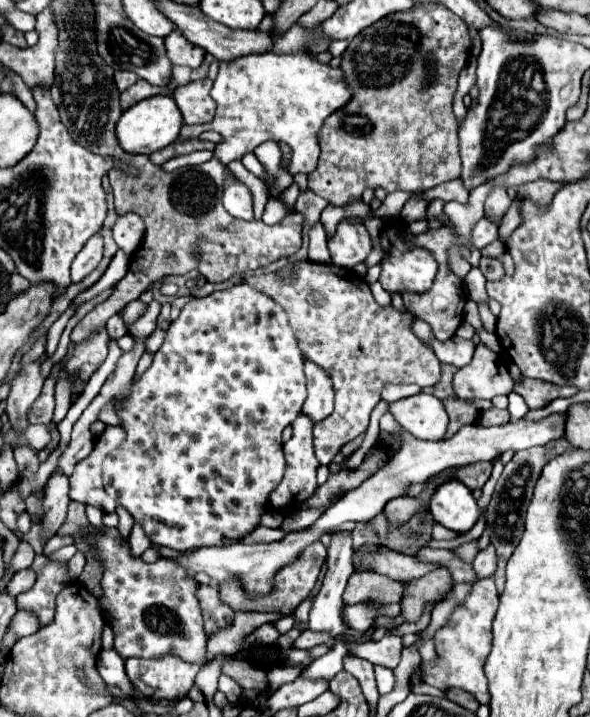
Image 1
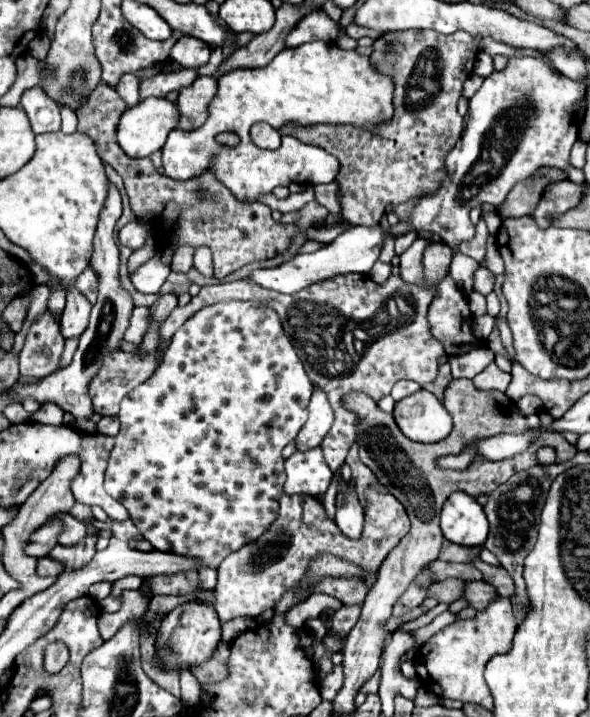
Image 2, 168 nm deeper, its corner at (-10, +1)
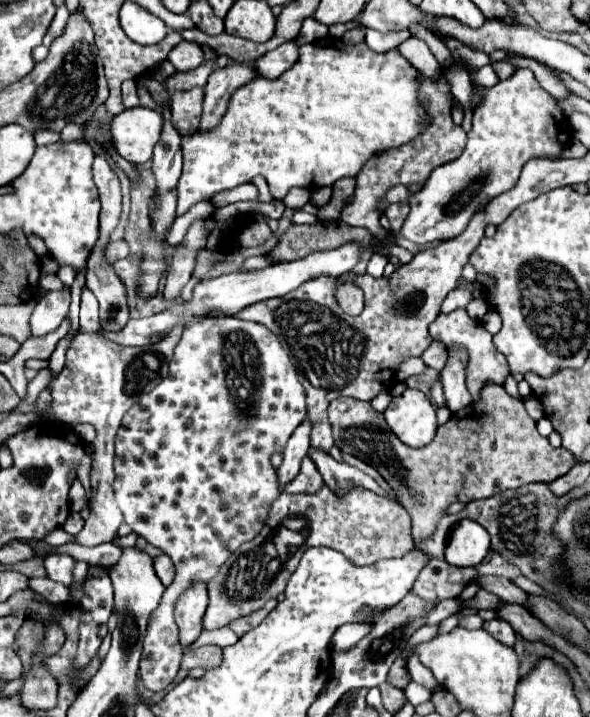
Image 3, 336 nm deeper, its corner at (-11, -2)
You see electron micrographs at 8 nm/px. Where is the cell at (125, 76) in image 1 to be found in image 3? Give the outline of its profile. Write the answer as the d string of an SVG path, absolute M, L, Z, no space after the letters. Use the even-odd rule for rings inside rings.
M125 81L123 83L123 105L129 109L129 107L137 107L139 105L139 97L137 97L137 87L135 87L135 81Z

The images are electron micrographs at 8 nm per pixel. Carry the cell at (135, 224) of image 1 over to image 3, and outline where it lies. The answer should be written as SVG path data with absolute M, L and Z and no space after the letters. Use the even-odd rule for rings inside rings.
M125 239L115 241L115 243L109 243L107 249L105 249L105 257L107 257L109 263L113 263L113 261L117 261L121 257L127 257L127 255L129 255L129 245L127 245Z

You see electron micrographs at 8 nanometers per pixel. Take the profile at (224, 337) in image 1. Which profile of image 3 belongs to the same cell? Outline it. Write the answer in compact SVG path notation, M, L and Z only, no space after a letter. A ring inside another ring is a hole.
M203 317L203 321L195 321L191 323L183 335L181 341L175 347L175 355L173 361L169 363L169 375L147 395L143 395L123 417L117 439L115 439L115 499L117 505L123 513L123 521L133 529L133 533L141 535L145 541L149 541L151 545L159 547L163 553L167 553L177 569L177 577L173 581L173 585L169 585L161 597L159 607L155 609L155 613L151 615L149 627L147 627L147 637L143 643L143 657L141 657L141 679L145 683L147 689L151 691L161 691L167 689L167 685L175 679L177 671L179 671L179 663L183 657L183 647L179 643L179 633L177 633L177 625L173 621L173 607L175 601L179 599L181 593L185 593L185 589L189 589L193 583L207 583L211 581L211 577L215 577L215 573L219 573L221 565L227 561L227 557L231 557L231 553L235 553L235 549L239 549L243 543L251 541L257 537L257 533L261 533L263 525L267 523L269 517L269 509L271 503L275 501L275 497L279 497L281 485L279 485L279 477L277 471L271 465L271 455L283 451L283 445L287 445L291 433L303 423L303 419L307 417L307 401L305 401L305 393L303 393L303 385L299 385L295 367L291 365L291 359L287 357L287 351L279 345L279 339L265 329L263 325L255 323L255 321L245 321L245 319L237 319L237 317Z

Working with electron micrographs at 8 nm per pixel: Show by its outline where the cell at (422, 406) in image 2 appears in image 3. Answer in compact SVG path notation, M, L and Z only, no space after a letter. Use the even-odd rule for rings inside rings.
M407 389L403 395L393 397L393 401L389 403L389 407L383 411L391 431L409 447L425 447L433 441L435 433L437 433L437 411L431 403L431 399L417 389Z

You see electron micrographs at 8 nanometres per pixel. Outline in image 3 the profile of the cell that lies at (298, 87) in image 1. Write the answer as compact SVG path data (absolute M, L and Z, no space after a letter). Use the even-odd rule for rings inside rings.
M335 37L301 45L297 63L283 75L277 79L257 77L239 87L215 129L181 137L183 173L177 185L177 215L187 213L191 205L211 199L219 191L251 183L257 175L265 177L271 195L277 199L293 187L315 189L333 185L341 177L355 177L373 153L401 147L419 135L423 109L417 99L415 77L415 67L397 51L375 53L365 43L345 45Z

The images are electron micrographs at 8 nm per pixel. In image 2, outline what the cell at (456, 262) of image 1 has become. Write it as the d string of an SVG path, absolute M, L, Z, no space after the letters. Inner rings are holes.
M402 30L402 32L388 32L382 38L378 38L372 46L374 52L370 56L372 64L378 68L378 72L388 74L394 78L394 118L388 124L378 126L376 132L358 130L354 126L286 126L286 130L274 130L266 124L254 124L252 126L252 140L260 148L278 148L278 140L284 134L294 134L298 140L306 144L322 146L326 152L334 154L340 160L340 172L336 182L340 184L340 202L342 202L342 218L350 222L352 226L358 224L378 224L388 204L400 204L410 198L418 198L418 194L426 194L426 190L434 190L438 182L442 182L442 162L446 154L454 148L458 142L464 120L456 112L456 104L462 92L462 84L466 78L474 72L474 62L478 54L478 42L480 38L470 38L470 34L454 32L450 36L438 34L434 30Z

